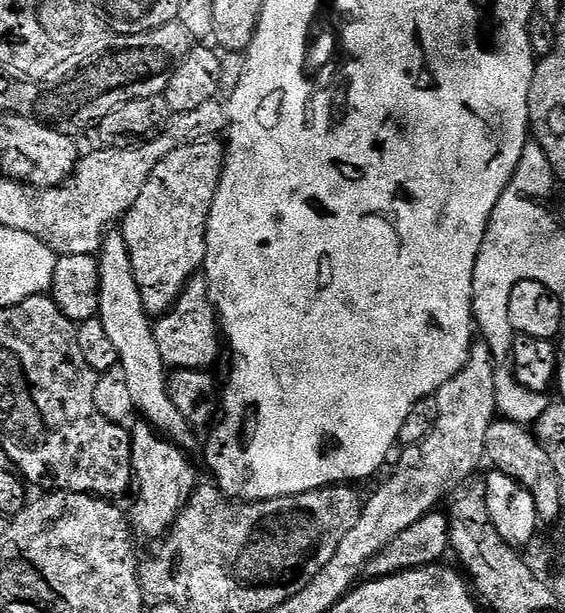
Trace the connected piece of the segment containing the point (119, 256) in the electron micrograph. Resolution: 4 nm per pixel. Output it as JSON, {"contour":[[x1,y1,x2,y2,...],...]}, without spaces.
{"contour":[[109,232,104,235,99,249,99,265,97,268,97,313,96,317,103,324,103,332,107,332,107,340,115,348,119,359,119,370,125,373,123,381,124,390,130,393,136,413,148,422,154,430,168,436,176,445,188,447,190,423,175,408,169,396,167,385,167,367,165,361,159,356,157,345,153,339,150,315,145,313,145,305,141,299,141,289,135,284,135,276,131,272,131,256,127,252,127,244,120,232]]}

